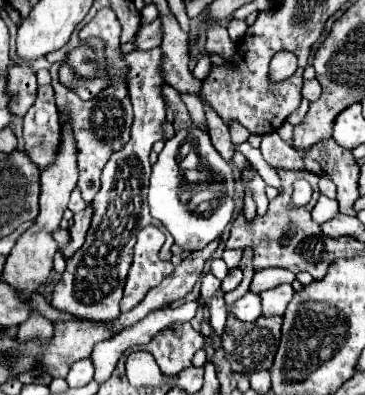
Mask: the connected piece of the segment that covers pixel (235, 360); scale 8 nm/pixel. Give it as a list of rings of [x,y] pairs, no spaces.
[[[232,314],[226,320],[226,328],[222,332],[222,350],[226,354],[226,360],[232,364],[232,372],[238,374],[252,374],[258,370],[268,370],[274,362],[274,354],[278,350],[280,342],[280,326],[282,318],[280,316],[260,316],[256,322],[240,322]]]

